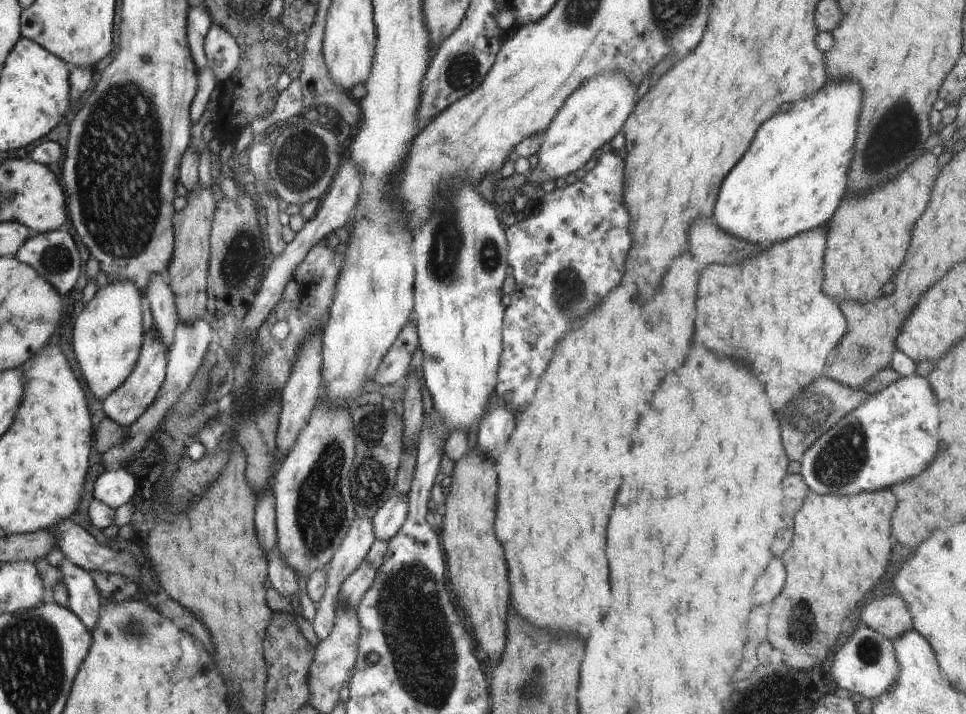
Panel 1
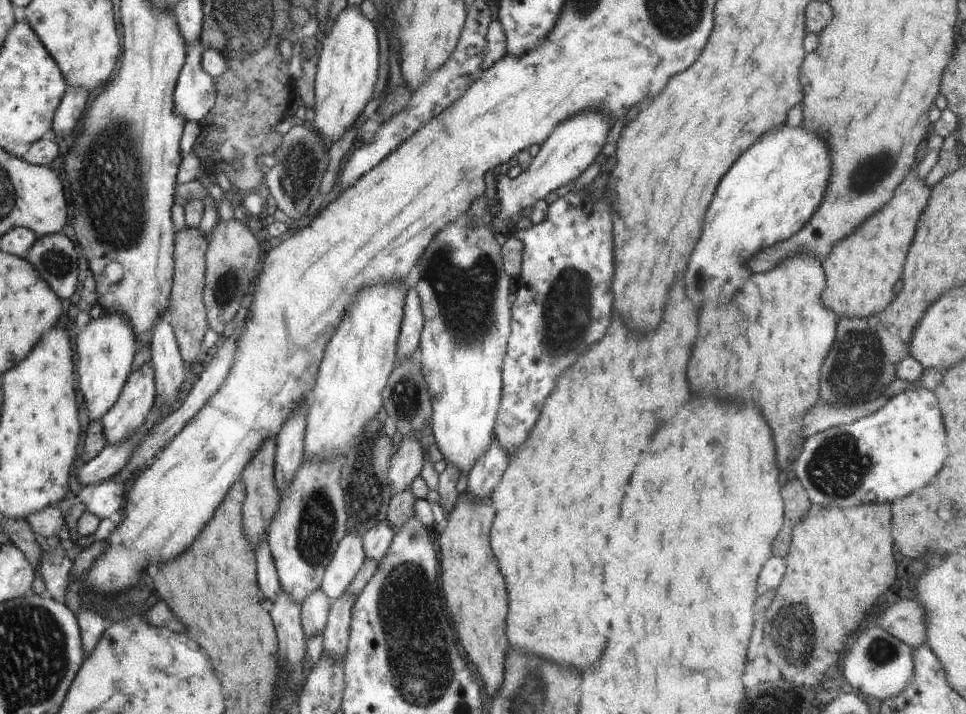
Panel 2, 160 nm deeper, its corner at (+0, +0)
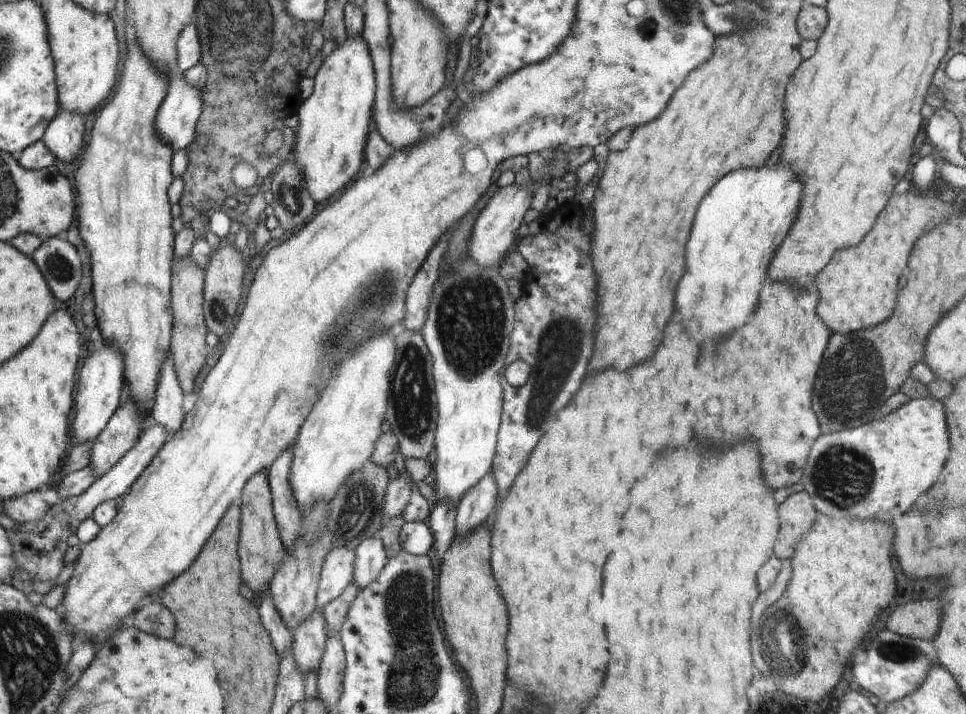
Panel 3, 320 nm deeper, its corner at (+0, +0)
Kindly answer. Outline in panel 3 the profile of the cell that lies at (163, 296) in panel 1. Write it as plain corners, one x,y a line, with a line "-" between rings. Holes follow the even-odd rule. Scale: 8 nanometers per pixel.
171,356
163,362
155,405
151,410
151,422
158,423
167,430
168,437
180,430
185,415
182,413
184,393
180,388

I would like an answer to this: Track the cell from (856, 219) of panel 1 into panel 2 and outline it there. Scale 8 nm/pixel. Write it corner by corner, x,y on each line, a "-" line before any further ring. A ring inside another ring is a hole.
916,168
896,187
892,200
876,214
866,218
852,234
832,246
830,254
821,261
826,286
821,294
823,305
840,317
867,317
886,310
893,301
894,284
902,278
908,248
912,244
919,216
927,207
931,188
919,178

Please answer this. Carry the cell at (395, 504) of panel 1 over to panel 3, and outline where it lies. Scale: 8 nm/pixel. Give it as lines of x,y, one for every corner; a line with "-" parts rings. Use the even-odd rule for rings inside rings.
377,536
363,540
354,551
355,561
351,581
361,591
380,576
388,558
384,544

